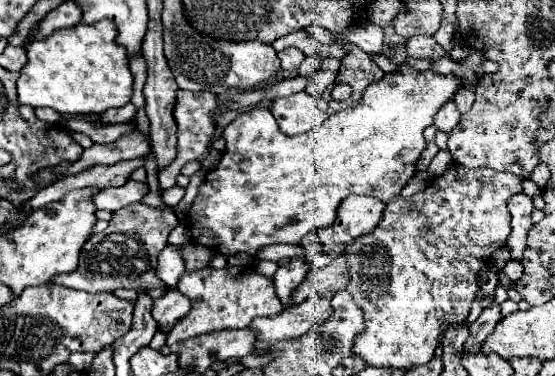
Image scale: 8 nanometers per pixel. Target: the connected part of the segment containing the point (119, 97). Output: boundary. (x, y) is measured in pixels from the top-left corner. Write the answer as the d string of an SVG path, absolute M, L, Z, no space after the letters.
M106 19L94 25L78 23L60 29L48 39L32 41L26 47L28 63L16 81L18 103L50 107L62 117L102 115L112 107L124 107L132 97L134 75L128 67L126 49L116 43L116 27Z

